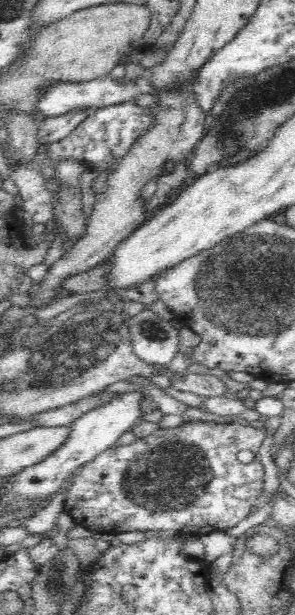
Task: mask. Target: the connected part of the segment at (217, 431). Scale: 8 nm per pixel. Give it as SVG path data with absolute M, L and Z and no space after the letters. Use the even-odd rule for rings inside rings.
M183 422L175 429L159 429L148 437L137 439L131 445L111 447L94 461L83 465L79 475L65 489L65 512L76 525L94 532L110 534L124 531L174 531L185 534L225 532L249 517L252 505L263 493L265 471L259 457L259 449L267 437L267 427L253 429L234 423ZM241 451L255 454L251 463L241 463L237 455Z

